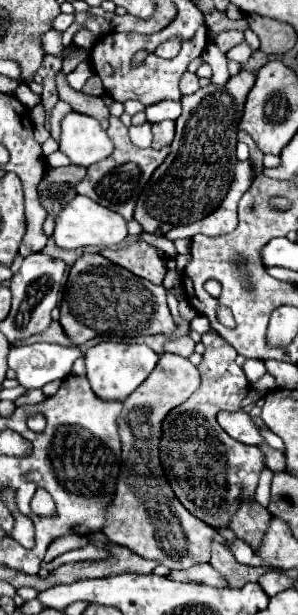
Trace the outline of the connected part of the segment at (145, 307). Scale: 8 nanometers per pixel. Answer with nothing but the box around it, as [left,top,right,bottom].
[59,254,175,344]

